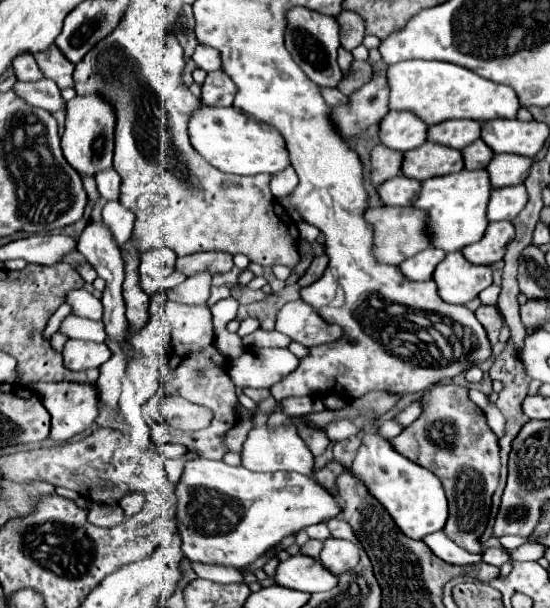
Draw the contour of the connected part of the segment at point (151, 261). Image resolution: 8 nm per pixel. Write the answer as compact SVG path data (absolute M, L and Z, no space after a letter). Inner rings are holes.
M169 247L151 249L151 251L141 253L139 275L141 275L141 283L149 283L149 293L153 293L153 291L157 293L163 279L169 273L173 273L175 259L177 259L177 255Z

